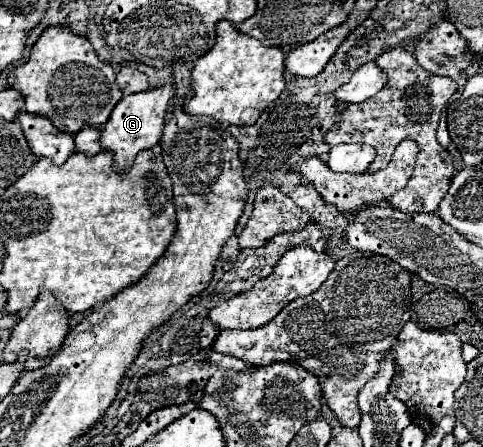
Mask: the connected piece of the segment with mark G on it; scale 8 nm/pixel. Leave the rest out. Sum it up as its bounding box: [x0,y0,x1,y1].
[100,84,176,172]

